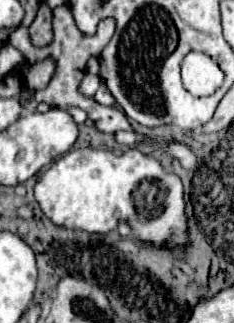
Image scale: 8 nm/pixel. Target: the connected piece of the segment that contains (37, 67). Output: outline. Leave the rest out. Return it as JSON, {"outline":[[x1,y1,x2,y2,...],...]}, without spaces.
{"outline":[[47,57,47,59,43,59,43,61,39,61,39,63,31,65,31,67,27,67,27,71,25,71,25,85,31,91,43,89,51,81,51,77,55,73,55,65,57,65,55,59]]}

